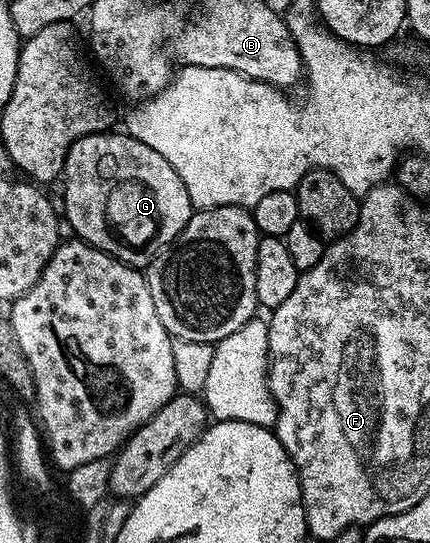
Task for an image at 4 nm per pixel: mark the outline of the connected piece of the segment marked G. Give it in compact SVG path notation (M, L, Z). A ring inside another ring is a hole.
M115 133L81 136L81 140L69 147L67 157L61 162L61 210L65 215L66 225L68 222L79 233L76 235L82 241L113 255L129 266L143 268L182 232L191 219L193 207L185 184L181 184L181 176L173 172L173 164L169 164L169 160L165 160L161 152L153 152L149 144L141 144L141 140L129 133Z

